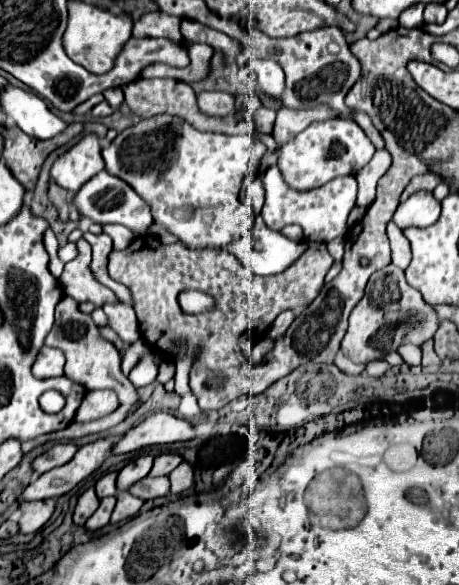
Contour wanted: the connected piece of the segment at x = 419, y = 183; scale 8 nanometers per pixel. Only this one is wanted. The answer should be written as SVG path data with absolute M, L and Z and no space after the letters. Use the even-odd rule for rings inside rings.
M426 174L426 176L416 176L408 186L406 186L406 190L402 192L402 196L400 196L400 202L404 202L404 198L410 198L416 190L428 190L428 192L432 192L436 186L438 186L438 182L440 182L440 176L436 176L436 174Z

